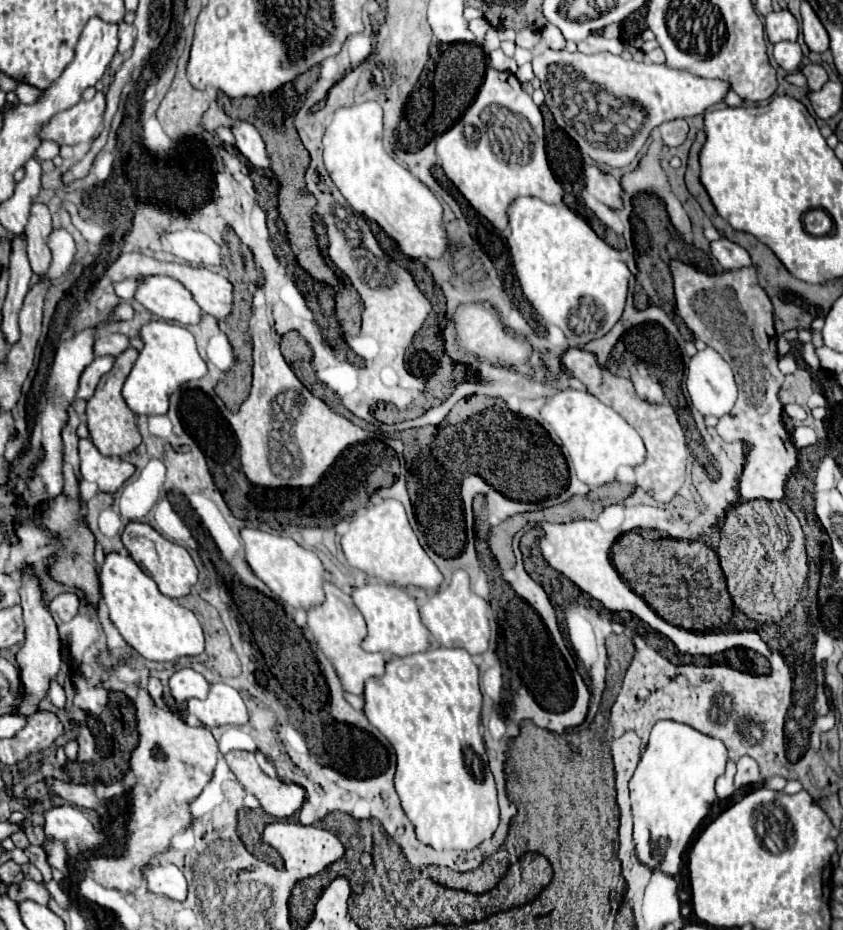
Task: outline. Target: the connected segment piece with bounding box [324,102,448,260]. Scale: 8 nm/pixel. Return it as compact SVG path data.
M376 102L340 108L334 114L324 134L324 164L332 182L348 200L352 210L376 220L404 256L414 260L438 260L448 250L448 232L442 226L442 204L408 168L386 154L382 146L382 108Z

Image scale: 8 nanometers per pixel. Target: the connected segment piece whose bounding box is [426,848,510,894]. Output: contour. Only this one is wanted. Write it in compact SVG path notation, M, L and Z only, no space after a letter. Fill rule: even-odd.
M500 848L496 854L488 856L476 870L454 872L450 868L430 866L426 868L426 874L442 886L466 890L472 894L482 894L498 884L502 872L506 872L506 864L510 864L510 852L506 852L506 848Z

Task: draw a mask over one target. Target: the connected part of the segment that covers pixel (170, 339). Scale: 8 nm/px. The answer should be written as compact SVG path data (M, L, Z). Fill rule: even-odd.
M152 320L140 328L140 340L144 342L144 348L138 352L138 358L124 382L122 394L134 414L164 414L168 410L168 396L184 382L202 378L206 374L206 362L196 350L194 336L180 324Z

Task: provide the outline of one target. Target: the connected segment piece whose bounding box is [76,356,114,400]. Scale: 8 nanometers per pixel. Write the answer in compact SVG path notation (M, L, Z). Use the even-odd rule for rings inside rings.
M102 356L102 358L96 358L92 364L88 364L80 376L76 398L88 400L94 394L98 380L112 368L112 364L114 364L114 356Z

